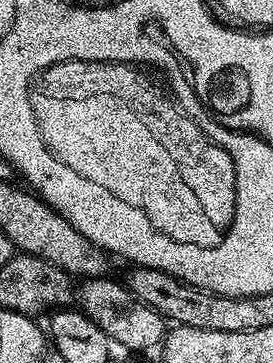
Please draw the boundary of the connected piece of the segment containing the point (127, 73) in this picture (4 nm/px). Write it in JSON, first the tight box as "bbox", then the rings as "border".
{"bbox":[30,60,238,248],"border":[[[69,60],[68,62],[54,64],[51,68],[43,70],[35,79],[30,90],[30,106],[34,111],[34,117],[38,123],[38,134],[41,136],[42,141],[54,153],[57,160],[64,162],[72,170],[76,170],[76,174],[89,178],[91,182],[96,182],[96,186],[104,186],[104,190],[108,190],[114,196],[122,198],[130,206],[144,211],[147,218],[152,222],[152,226],[156,226],[158,232],[168,234],[168,238],[172,238],[181,244],[188,244],[191,248],[216,247],[226,237],[226,231],[229,230],[230,223],[234,220],[234,207],[238,197],[236,194],[234,163],[228,154],[228,150],[214,143],[206,133],[201,132],[197,124],[167,95],[163,85],[161,83],[158,85],[156,81],[149,80],[145,76],[145,74],[147,75],[145,71],[129,64],[107,64],[105,62],[96,70],[100,70],[98,78],[90,78],[90,80],[96,80],[96,84],[98,84],[94,88],[96,92],[90,92],[90,90],[86,92],[86,60]]]}

